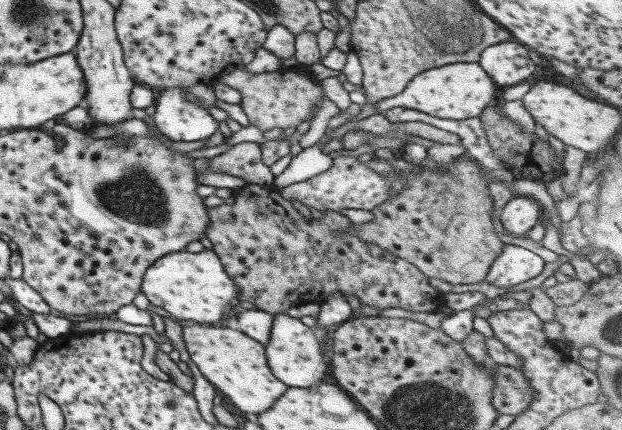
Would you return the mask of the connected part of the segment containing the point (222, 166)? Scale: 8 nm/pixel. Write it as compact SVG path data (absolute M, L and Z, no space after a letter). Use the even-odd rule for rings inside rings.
M239 143L232 145L223 154L207 159L207 171L225 173L243 178L255 186L272 185L273 175L261 162L260 145L257 143Z

